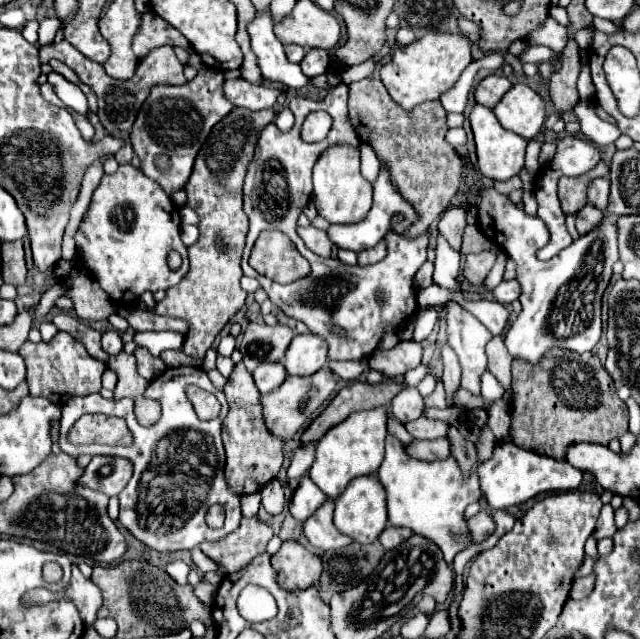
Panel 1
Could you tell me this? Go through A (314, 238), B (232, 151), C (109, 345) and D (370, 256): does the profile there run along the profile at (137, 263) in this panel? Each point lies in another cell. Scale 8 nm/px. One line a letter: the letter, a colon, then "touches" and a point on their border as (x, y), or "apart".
A: apart
B: touches (184, 274)
C: apart
D: apart

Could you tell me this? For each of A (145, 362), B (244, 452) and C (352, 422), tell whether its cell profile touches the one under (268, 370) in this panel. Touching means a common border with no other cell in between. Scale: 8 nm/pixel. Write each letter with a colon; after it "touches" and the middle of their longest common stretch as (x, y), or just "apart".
A: apart
B: touches (256, 384)
C: apart

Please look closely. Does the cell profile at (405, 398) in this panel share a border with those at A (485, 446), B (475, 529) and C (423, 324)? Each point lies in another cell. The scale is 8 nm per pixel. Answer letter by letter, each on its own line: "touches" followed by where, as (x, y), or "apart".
A: apart
B: apart
C: apart

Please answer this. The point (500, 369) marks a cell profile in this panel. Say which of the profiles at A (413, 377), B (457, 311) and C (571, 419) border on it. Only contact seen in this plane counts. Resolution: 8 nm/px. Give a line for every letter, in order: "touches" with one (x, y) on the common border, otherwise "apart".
A: apart
B: touches (486, 354)
C: touches (511, 373)

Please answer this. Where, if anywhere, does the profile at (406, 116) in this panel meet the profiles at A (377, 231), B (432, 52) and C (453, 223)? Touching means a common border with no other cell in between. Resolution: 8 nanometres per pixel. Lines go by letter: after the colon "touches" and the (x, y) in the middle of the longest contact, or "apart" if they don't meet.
A: touches (401, 196)
B: touches (399, 103)
C: touches (445, 209)

